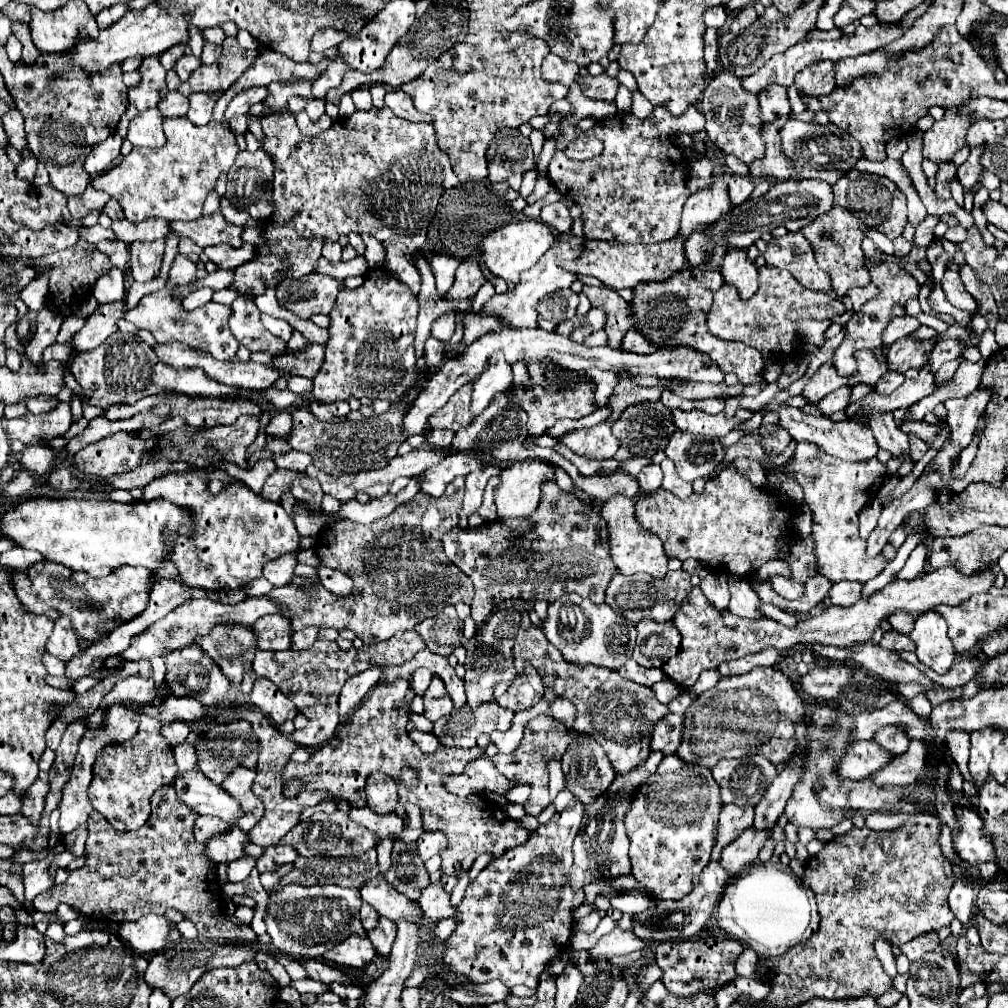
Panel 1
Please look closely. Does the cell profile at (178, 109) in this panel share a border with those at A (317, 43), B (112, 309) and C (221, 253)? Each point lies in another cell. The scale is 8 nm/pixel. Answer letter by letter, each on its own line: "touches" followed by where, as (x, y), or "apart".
A: apart
B: apart
C: apart

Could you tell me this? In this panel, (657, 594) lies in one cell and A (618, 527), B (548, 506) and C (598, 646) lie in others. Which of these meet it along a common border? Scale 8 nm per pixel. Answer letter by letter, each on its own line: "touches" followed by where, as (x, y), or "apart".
A: touches (644, 572)
B: touches (607, 586)
C: touches (618, 613)

